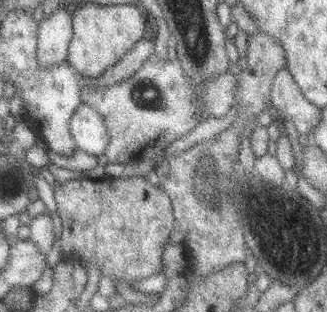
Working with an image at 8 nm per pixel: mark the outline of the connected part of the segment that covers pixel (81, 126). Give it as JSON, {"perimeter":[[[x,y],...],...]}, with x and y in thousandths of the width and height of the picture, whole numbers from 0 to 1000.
{"perimeter":[[[248,330],[214,375],[208,417],[226,481],[245,481],[291,506],[312,497],[330,458],[318,385],[275,340]]]}

